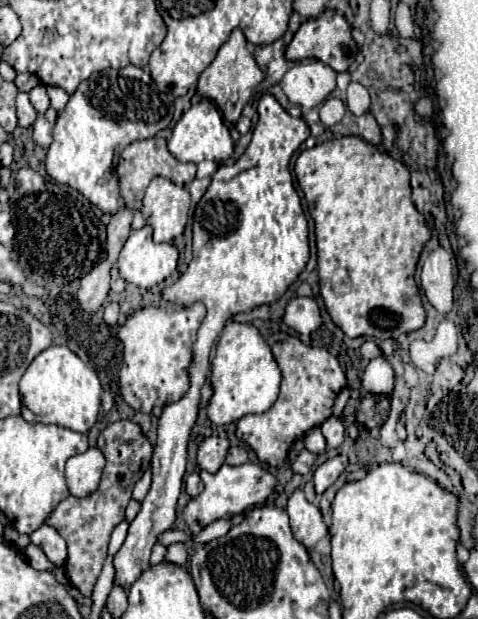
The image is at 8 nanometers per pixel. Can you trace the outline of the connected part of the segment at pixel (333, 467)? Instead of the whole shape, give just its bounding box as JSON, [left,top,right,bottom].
[314,454,348,494]

